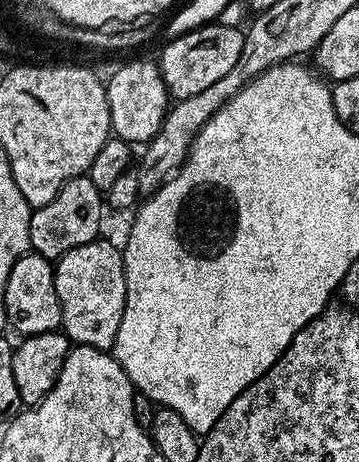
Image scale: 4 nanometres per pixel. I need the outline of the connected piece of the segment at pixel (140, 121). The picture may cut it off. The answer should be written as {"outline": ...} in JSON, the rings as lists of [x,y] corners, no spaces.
{"outline":[[[125,62],[105,82],[112,133],[130,144],[147,144],[159,132],[169,113],[171,95],[163,84],[161,67],[153,62]]]}

